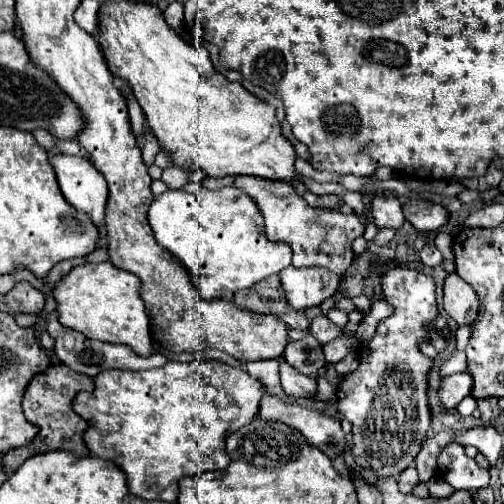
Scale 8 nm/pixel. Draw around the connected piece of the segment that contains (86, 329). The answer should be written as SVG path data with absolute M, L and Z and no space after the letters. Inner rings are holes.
M111 262L75 266L53 290L59 322L91 340L127 344L135 354L151 354L149 316L139 294L139 278L131 272L115 268Z

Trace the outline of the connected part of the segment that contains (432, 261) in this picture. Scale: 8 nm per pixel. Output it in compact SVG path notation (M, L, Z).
M425 244L423 246L423 250L419 252L419 256L421 256L421 262L423 264L427 264L427 266L437 266L437 264L441 264L441 252L435 248L435 244Z

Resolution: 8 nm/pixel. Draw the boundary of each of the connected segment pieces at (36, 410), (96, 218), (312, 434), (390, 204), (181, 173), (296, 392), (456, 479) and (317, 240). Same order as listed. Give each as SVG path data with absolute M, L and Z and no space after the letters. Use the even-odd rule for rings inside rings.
M53 364L47 368L47 372L35 376L29 382L23 396L23 412L25 412L25 418L39 428L39 434L29 446L13 448L3 456L3 468L7 474L13 474L27 458L43 454L43 452L51 452L51 450L67 450L67 452L73 452L77 458L89 456L89 448L83 442L83 434L89 424L79 414L75 414L71 406L73 398L81 390L93 390L93 378L85 374L77 374L65 364Z
M55 154L49 162L55 168L65 200L77 212L87 214L95 226L101 226L107 204L107 184L103 174L99 174L89 160L77 156Z
M267 392L263 394L259 418L263 420L279 420L299 430L311 446L323 450L327 456L335 456L345 448L345 434L341 430L341 422L337 418L327 418L317 410L299 408L285 404Z
M377 194L371 200L371 214L373 214L373 222L377 228L397 230L405 222L401 202L393 194L381 194L381 196Z
M171 166L171 168L165 168L163 170L163 176L161 180L171 188L171 190L177 190L181 186L185 186L189 182L189 172L177 168L177 166Z
M279 358L279 376L281 376L281 386L287 396L295 398L311 398L317 390L315 378L309 378L305 374L299 374L293 366L287 366L283 358Z
M449 444L439 454L439 468L447 468L447 480L453 488L483 488L489 484L489 472L479 468L473 458L463 452L463 446Z
M241 176L241 188L257 202L265 220L265 234L269 240L287 242L293 250L293 266L323 266L343 276L351 266L351 242L363 234L363 224L355 214L329 212L311 208L293 186L285 182L261 180L255 176Z

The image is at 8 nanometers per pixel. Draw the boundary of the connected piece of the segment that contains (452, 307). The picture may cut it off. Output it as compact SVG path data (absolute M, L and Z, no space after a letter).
M455 272L447 276L445 280L445 296L443 296L443 308L445 312L459 324L471 324L477 318L479 310L479 298L475 290L459 278Z

